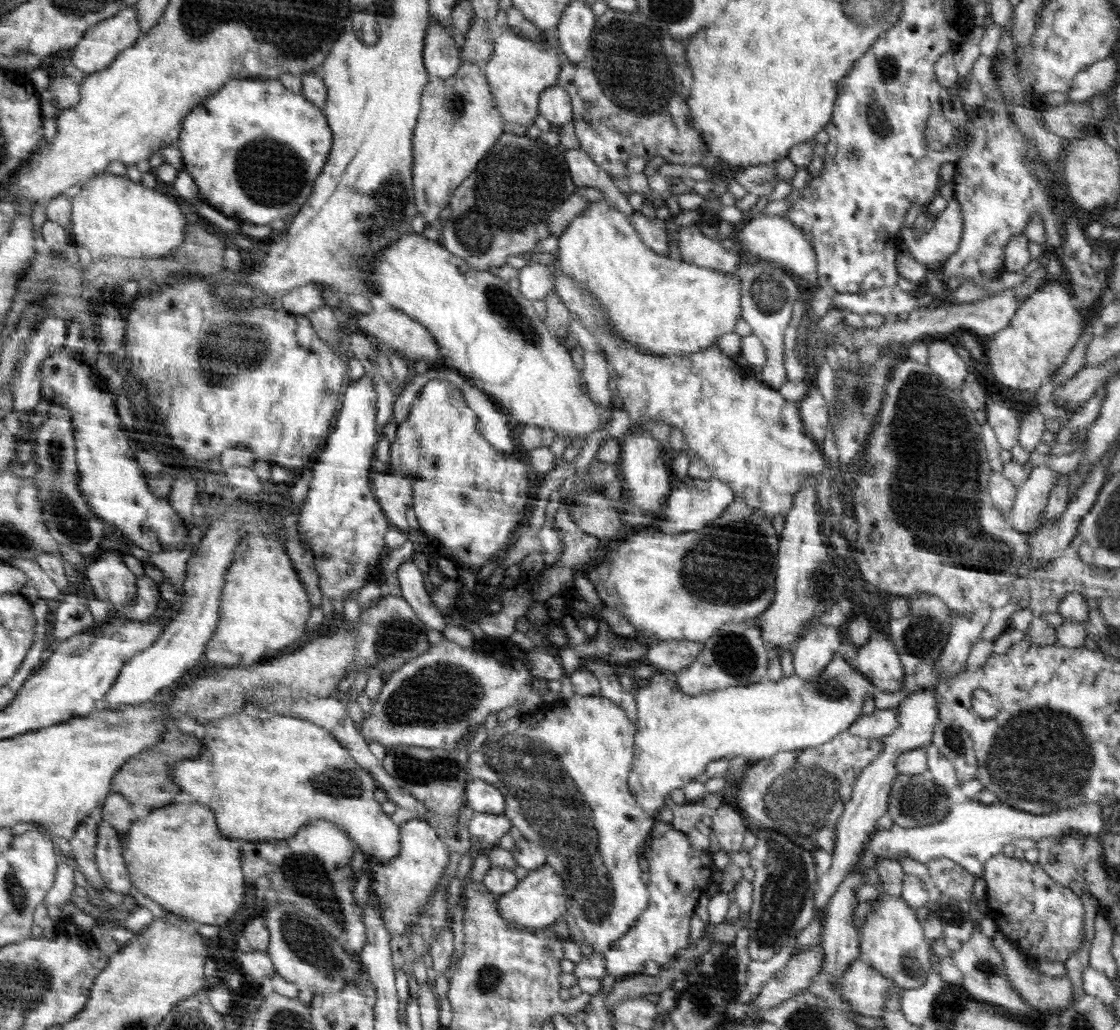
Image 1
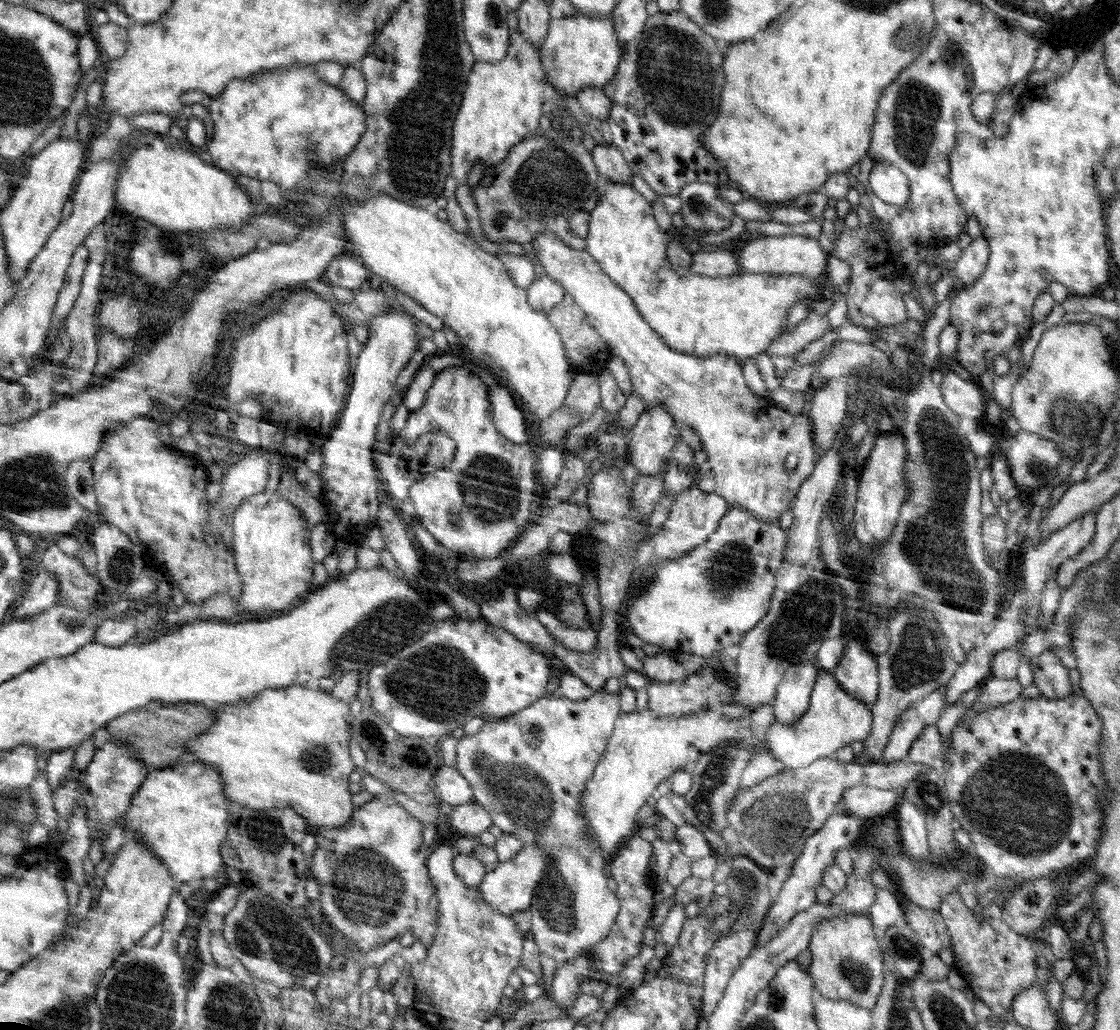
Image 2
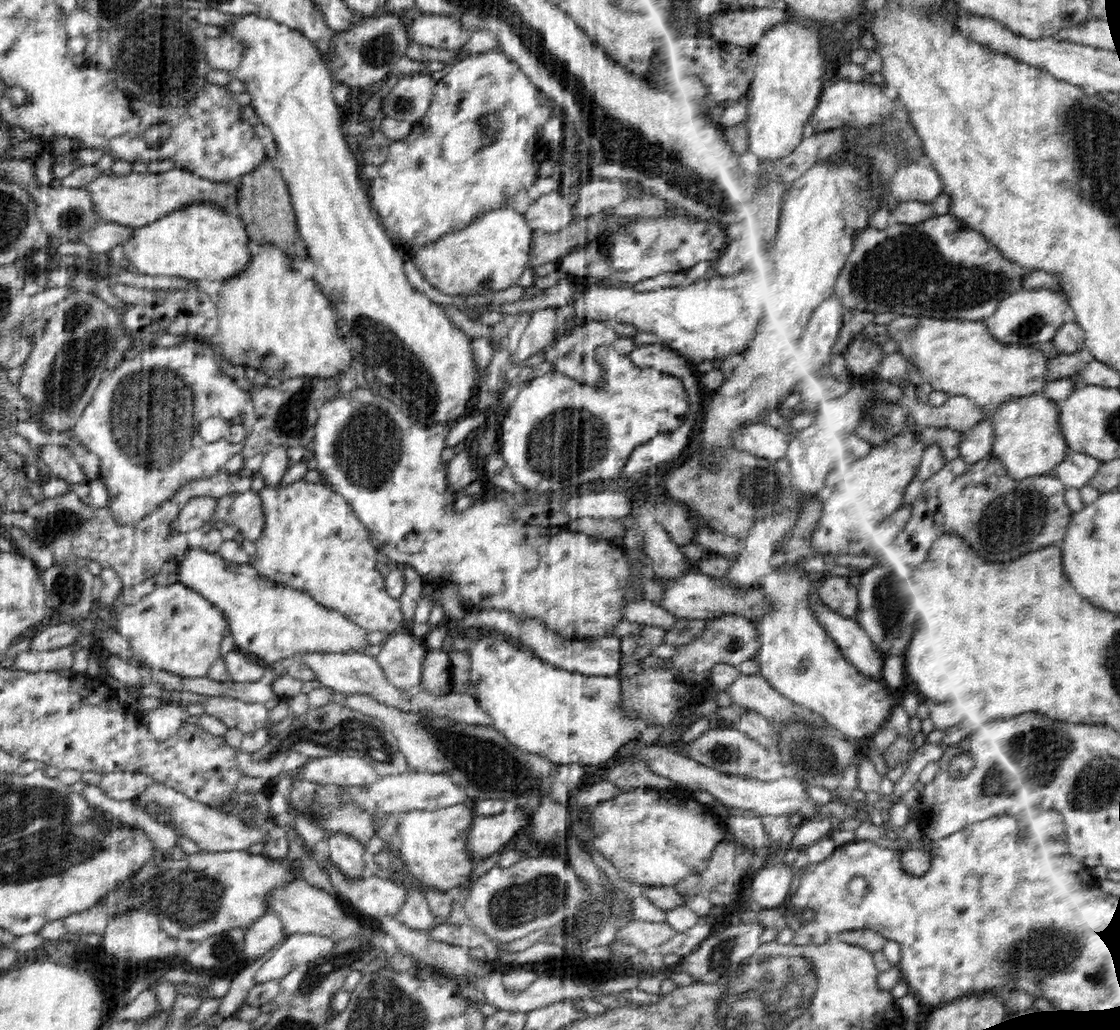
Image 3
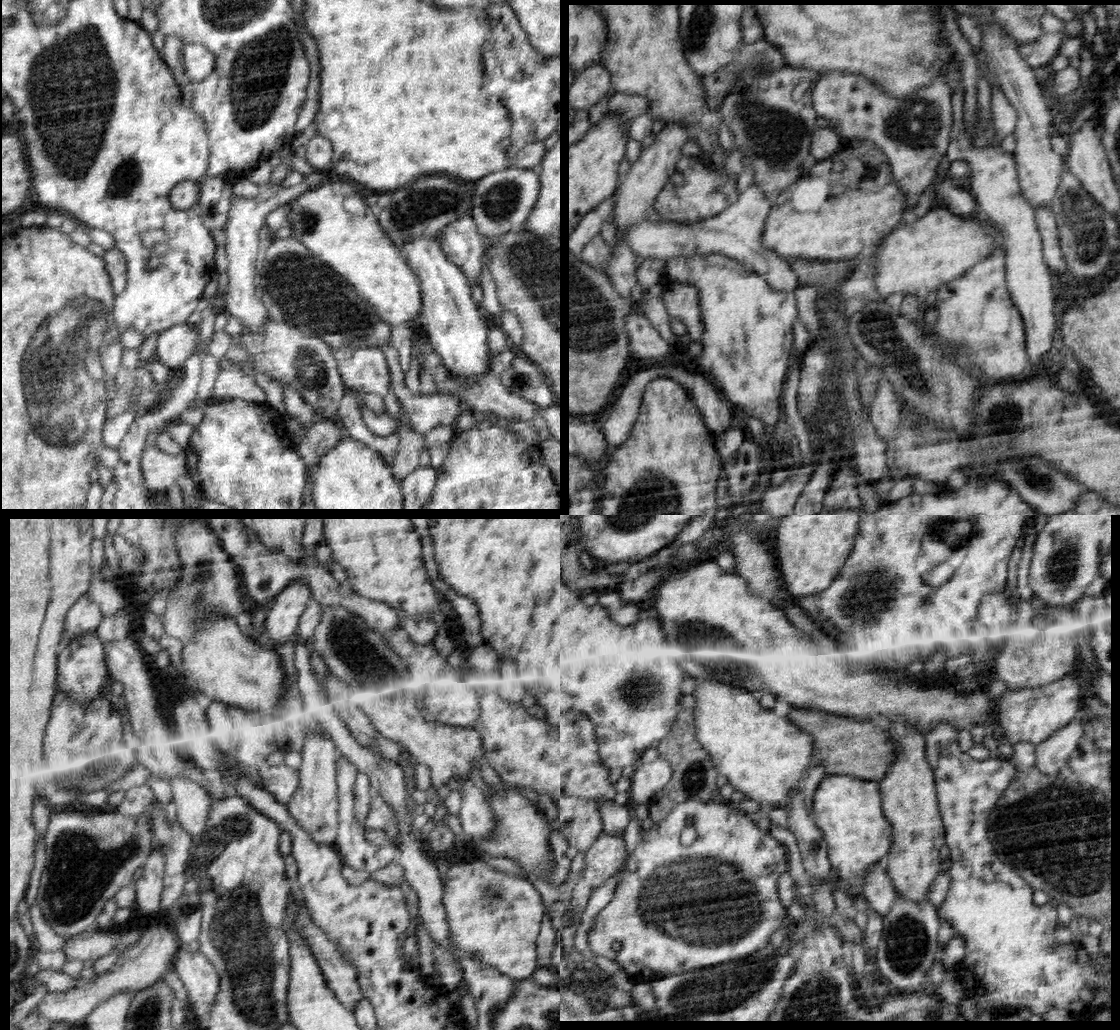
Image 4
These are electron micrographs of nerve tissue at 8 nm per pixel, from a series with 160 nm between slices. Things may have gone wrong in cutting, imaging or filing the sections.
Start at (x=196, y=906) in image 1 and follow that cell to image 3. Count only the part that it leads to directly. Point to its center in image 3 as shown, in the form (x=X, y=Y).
(x=201, y=242)

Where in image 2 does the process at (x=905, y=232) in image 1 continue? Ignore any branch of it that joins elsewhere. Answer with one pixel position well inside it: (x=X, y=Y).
(x=969, y=267)

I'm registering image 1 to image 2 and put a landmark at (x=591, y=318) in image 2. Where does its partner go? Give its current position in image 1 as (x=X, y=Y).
(x=571, y=316)

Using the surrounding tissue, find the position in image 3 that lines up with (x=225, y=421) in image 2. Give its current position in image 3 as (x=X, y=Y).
(x=577, y=172)

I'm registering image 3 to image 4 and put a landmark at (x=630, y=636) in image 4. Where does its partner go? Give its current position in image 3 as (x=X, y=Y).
(x=425, y=461)

